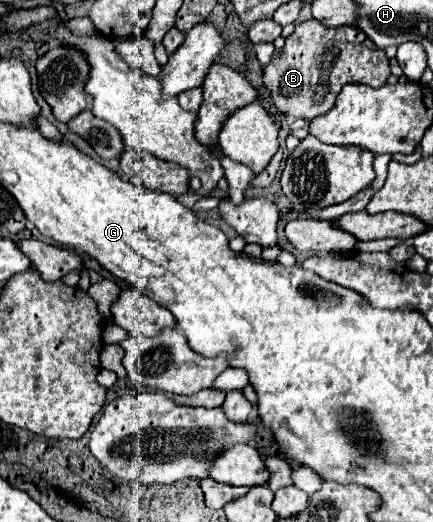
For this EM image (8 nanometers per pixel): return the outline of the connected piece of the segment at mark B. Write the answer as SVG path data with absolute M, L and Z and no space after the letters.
M310 19L296 25L294 35L286 39L284 49L274 53L270 65L264 69L264 85L268 87L272 105L278 111L312 121L334 107L334 101L346 83L382 87L388 75L390 67L384 51L352 41L340 41L336 37L336 29Z

